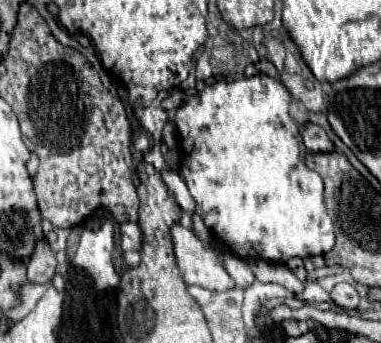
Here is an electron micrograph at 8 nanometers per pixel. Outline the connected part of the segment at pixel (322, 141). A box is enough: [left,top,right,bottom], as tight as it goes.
[302,123,334,153]

